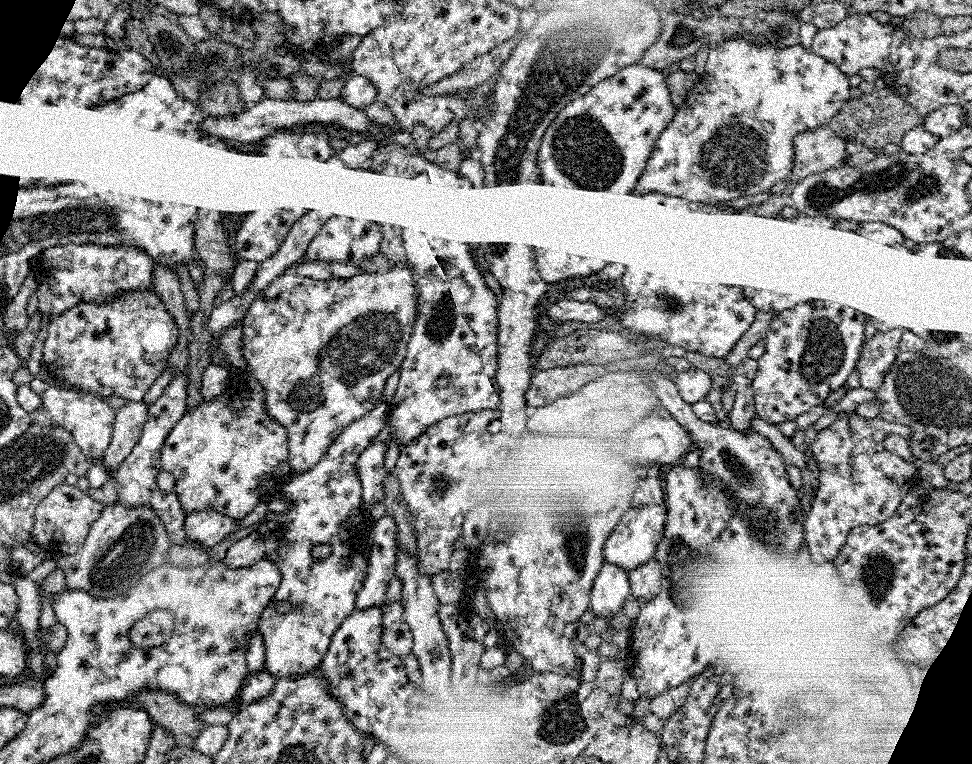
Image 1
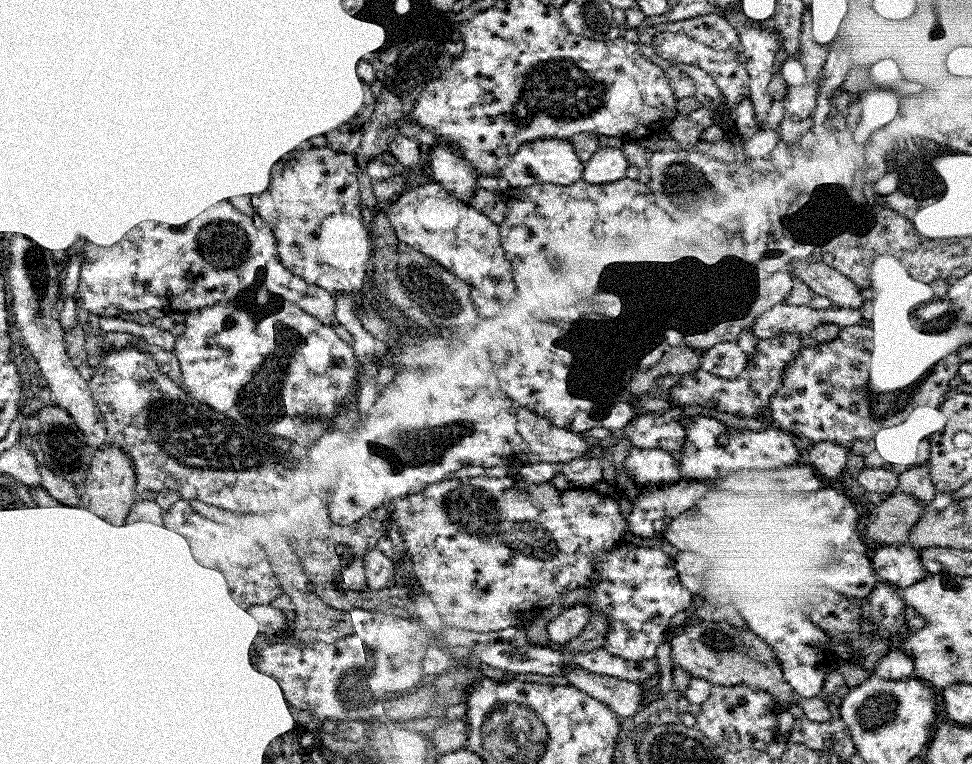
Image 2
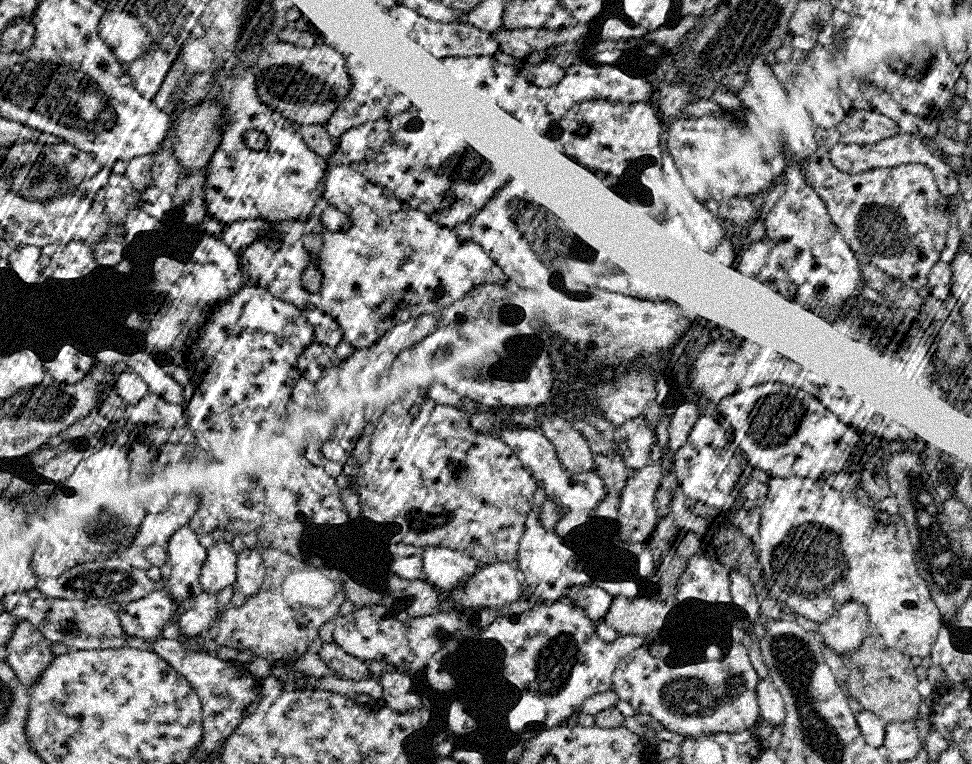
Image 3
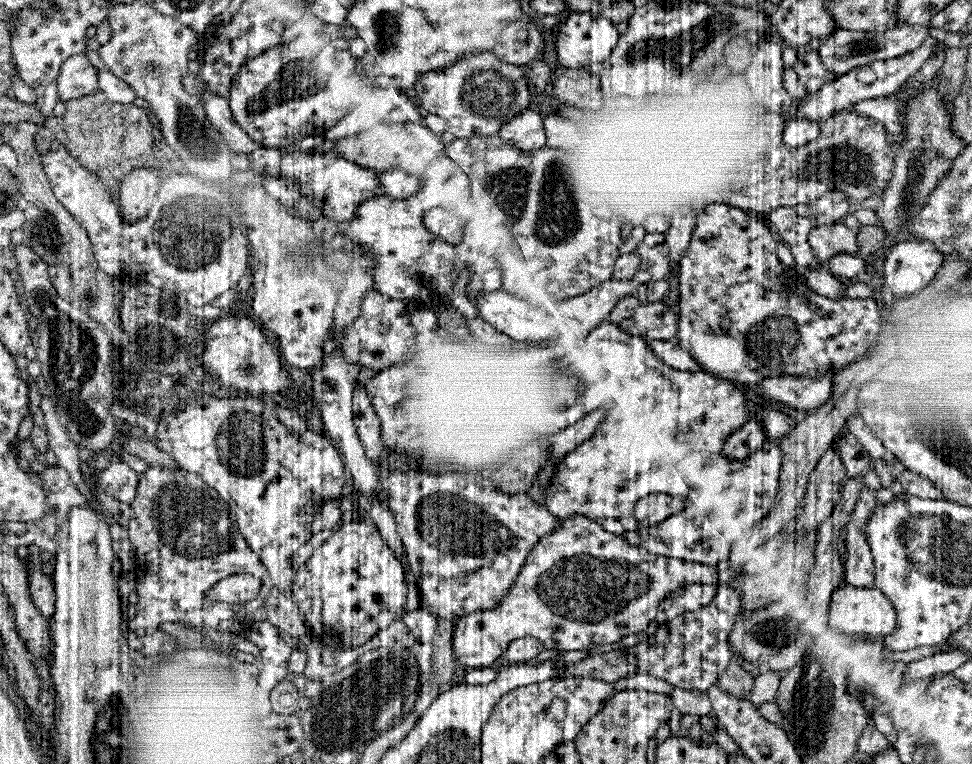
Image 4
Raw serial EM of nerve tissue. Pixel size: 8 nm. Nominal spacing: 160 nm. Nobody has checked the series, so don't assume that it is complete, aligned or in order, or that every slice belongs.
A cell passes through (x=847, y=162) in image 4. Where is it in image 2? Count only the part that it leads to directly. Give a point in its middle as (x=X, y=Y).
(x=706, y=197)

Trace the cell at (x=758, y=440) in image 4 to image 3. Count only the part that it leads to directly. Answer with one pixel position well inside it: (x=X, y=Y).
(x=236, y=235)

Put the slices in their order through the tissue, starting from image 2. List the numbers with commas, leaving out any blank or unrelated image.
2, 1, 3, 4

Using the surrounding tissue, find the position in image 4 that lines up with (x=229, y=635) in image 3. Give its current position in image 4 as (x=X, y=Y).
(x=715, y=19)

